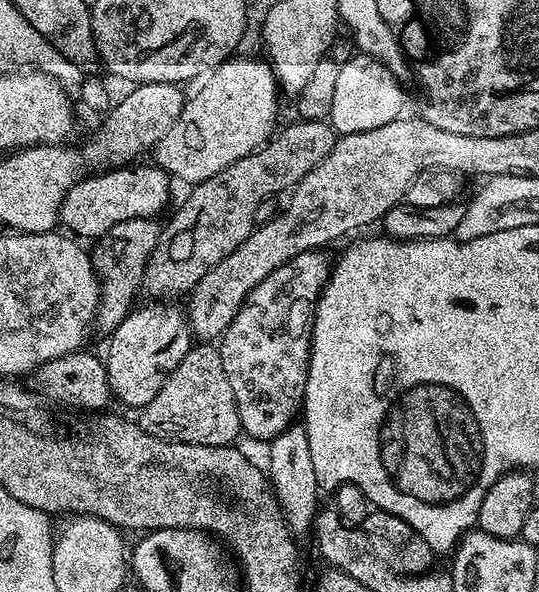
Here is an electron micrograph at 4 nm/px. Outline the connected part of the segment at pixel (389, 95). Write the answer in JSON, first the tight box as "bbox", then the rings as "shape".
{"bbox":[329,54,404,133],"shape":[[[354,54],[350,60],[339,65],[336,76],[335,97],[329,121],[337,133],[362,133],[379,126],[387,125],[401,117],[404,106],[403,85],[390,70],[370,56]]]}

